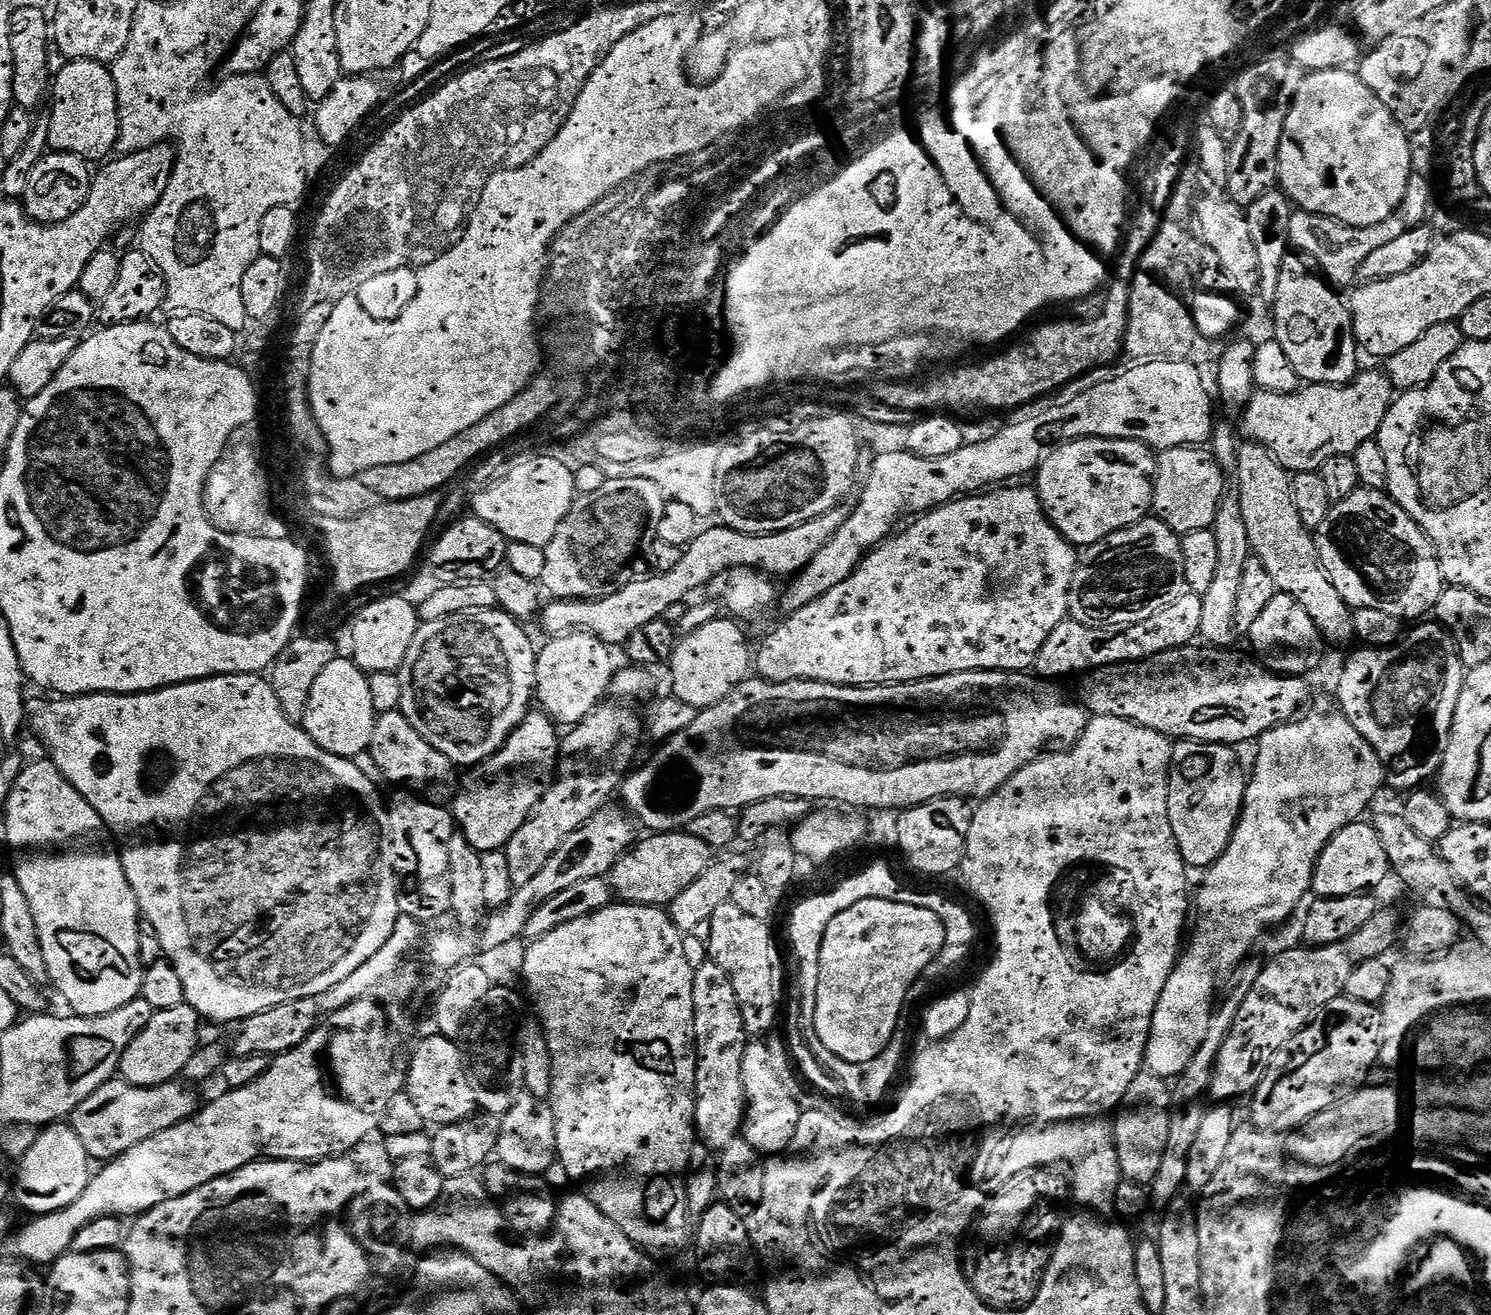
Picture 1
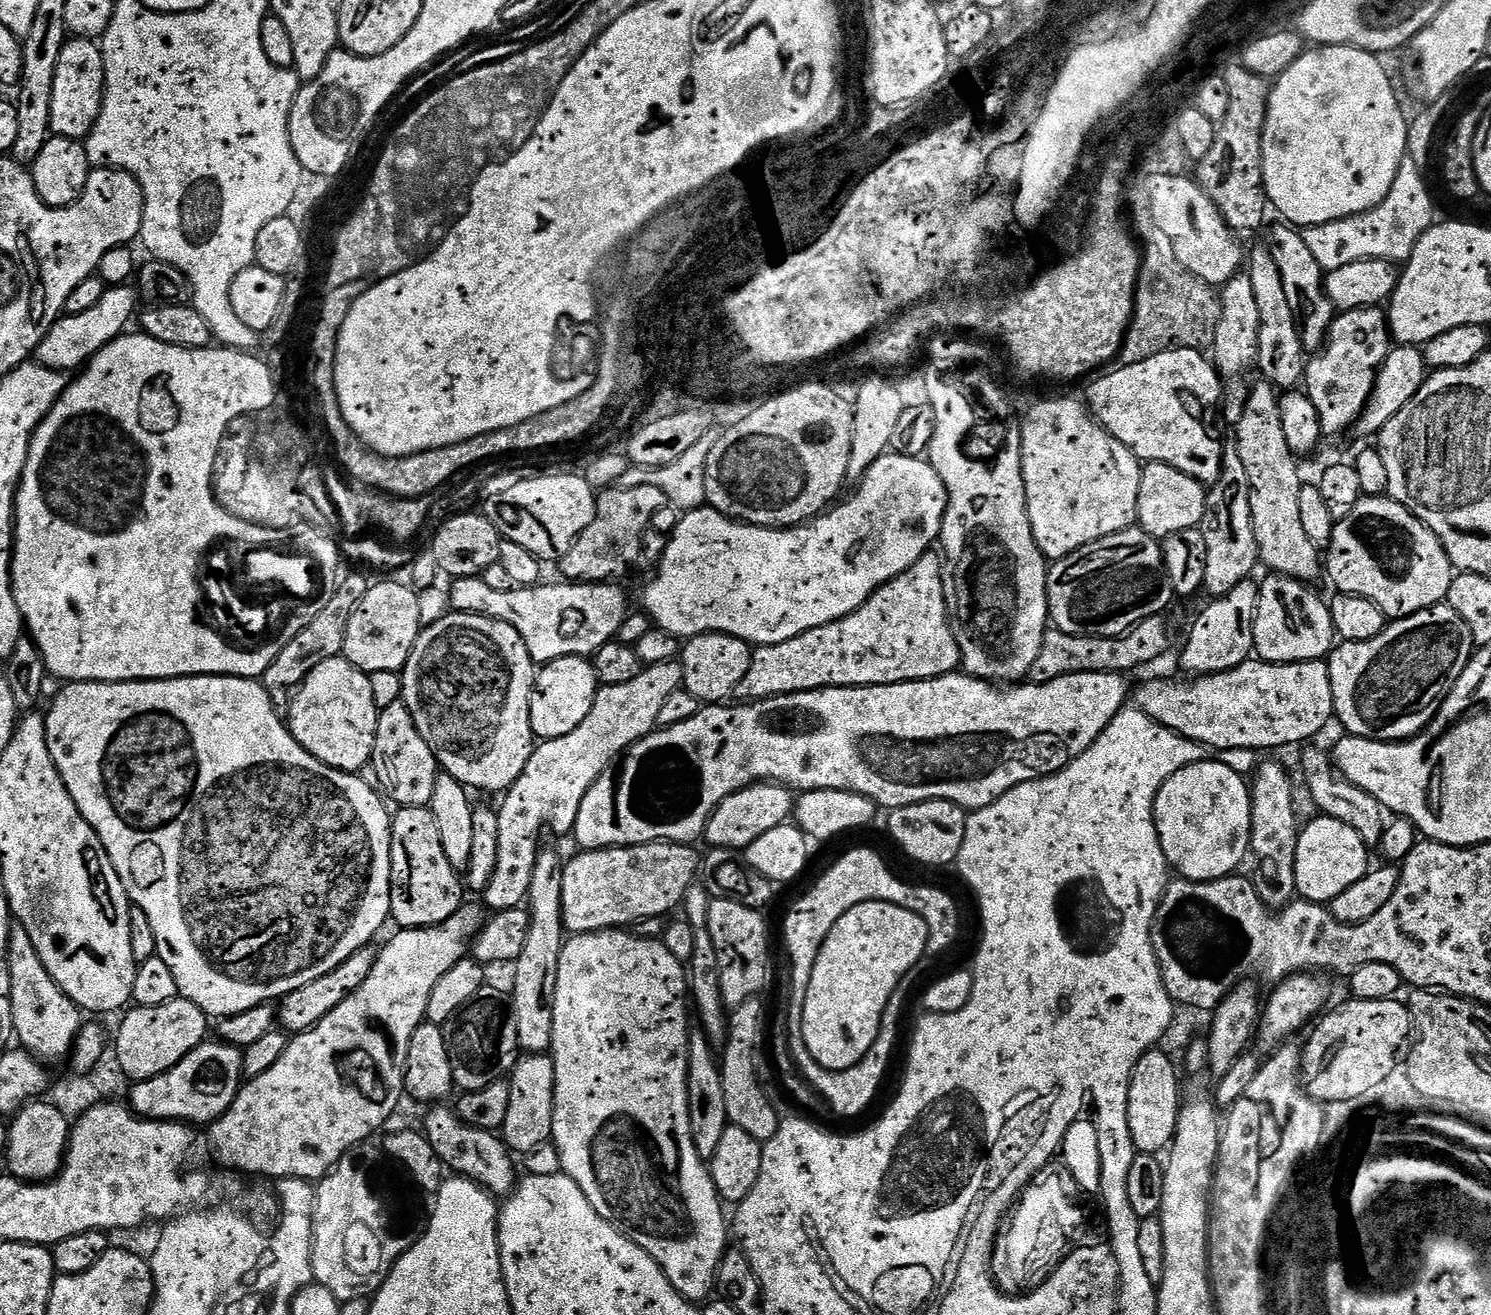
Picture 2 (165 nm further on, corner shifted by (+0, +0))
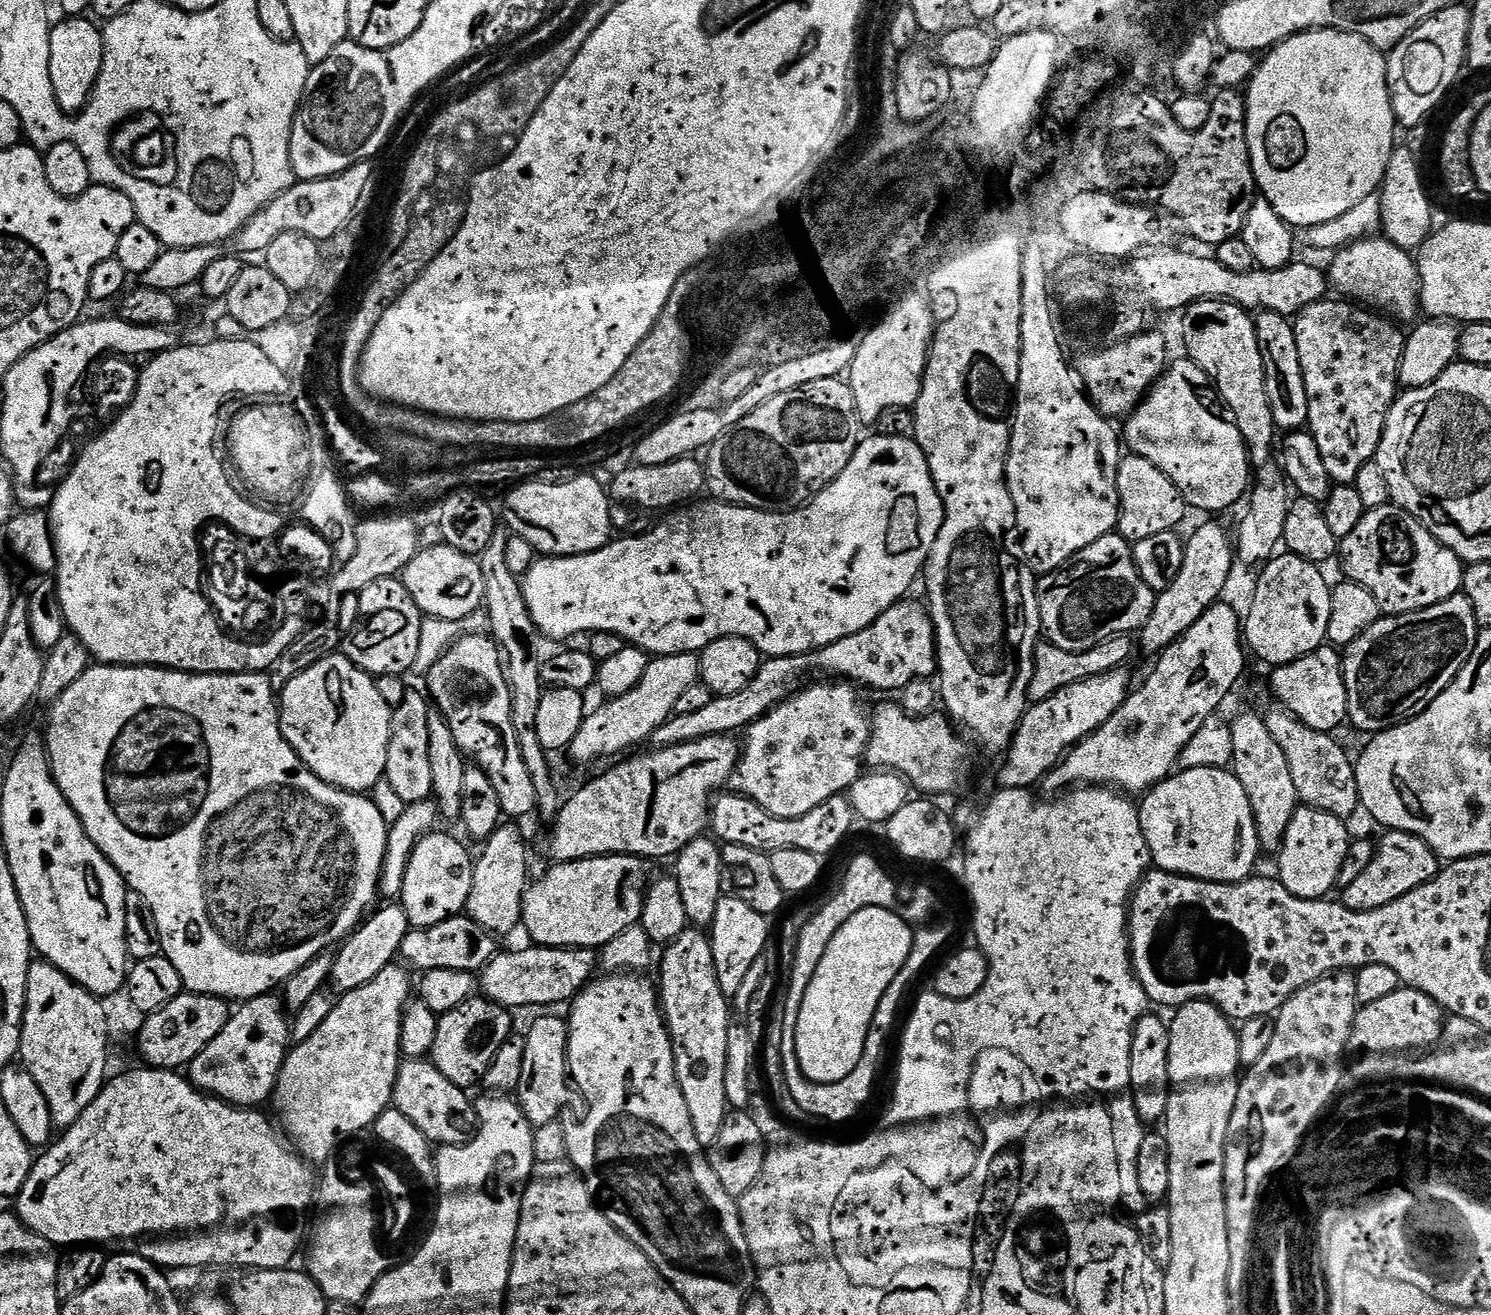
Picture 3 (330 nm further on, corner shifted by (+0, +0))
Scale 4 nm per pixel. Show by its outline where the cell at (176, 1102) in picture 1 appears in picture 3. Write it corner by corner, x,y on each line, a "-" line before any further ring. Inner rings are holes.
276,994
255,996
253,1000
243,1001
237,1008
240,1009
237,1012
235,1009
229,1015
222,1034
218,1034
218,1038
214,1038
214,1042
210,1042
210,1046
206,1046
206,1050
202,1050
202,1054
198,1054
198,1058
194,1058
191,1064
187,1065
186,1076
201,1092
217,1096
219,1100
224,1100
235,1108
259,1109
264,1106
260,1104
266,1103
267,1100
269,1103
273,1099
280,1071
288,1057
291,1041
290,1016
283,999

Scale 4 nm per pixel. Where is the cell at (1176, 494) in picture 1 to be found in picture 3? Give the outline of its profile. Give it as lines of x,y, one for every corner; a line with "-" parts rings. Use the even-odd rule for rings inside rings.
1135,454
1123,457
1118,466
1118,498
1120,499
1119,535
1125,536
1129,542
1142,538
1154,538
1154,534
1162,534
1179,529
1184,520
1186,505
1178,486
1154,466
1146,458

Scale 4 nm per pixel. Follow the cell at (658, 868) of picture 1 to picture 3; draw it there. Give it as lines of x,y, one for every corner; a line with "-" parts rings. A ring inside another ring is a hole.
590,856
587,860
565,860
556,862
551,865
553,868
545,874
544,880
529,883
528,889
524,891
524,918
522,921
523,931
528,931
529,941
533,945
554,948
593,948
595,950
603,949
614,938
618,938
618,934
622,934
622,930
627,928
635,928
639,925
640,915
644,909
644,894
650,883
650,875
648,876
649,865
638,856

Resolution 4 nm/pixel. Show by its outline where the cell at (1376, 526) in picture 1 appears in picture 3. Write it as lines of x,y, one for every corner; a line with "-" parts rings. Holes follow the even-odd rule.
1395,506
1370,508
1365,511
1362,522
1354,526
1354,531
1338,544
1338,560
1344,563
1344,572
1349,581
1374,594
1378,598
1381,613
1390,616
1401,616
1407,612
1417,612
1440,604
1446,598
1457,595
1464,587
1465,565
1460,561
1452,549
1442,542
1438,542
1410,515

